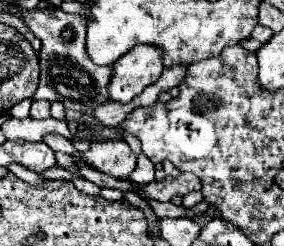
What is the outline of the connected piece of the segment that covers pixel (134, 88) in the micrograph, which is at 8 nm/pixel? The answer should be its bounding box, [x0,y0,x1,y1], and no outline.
[109,44,163,104]

